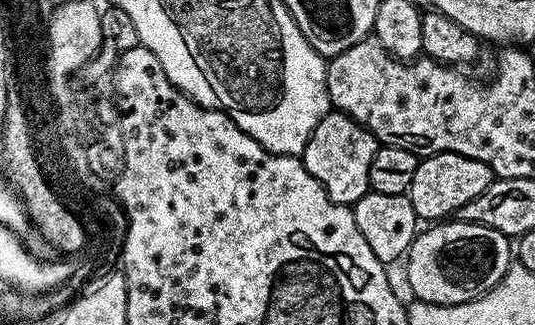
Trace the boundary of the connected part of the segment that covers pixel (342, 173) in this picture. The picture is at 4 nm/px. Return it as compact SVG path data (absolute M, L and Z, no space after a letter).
M328 111L313 129L301 156L305 169L321 181L332 203L353 205L369 190L369 165L373 165L373 153L381 146L375 134L365 129L357 120L341 111Z

